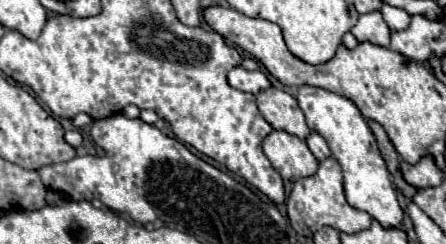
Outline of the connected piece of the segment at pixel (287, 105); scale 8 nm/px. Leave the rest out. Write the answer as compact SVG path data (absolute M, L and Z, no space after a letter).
M270 87L266 91L260 91L256 95L256 103L264 119L278 131L286 131L290 135L296 135L300 139L308 137L310 129L306 125L304 113L298 107L298 101L276 87Z

